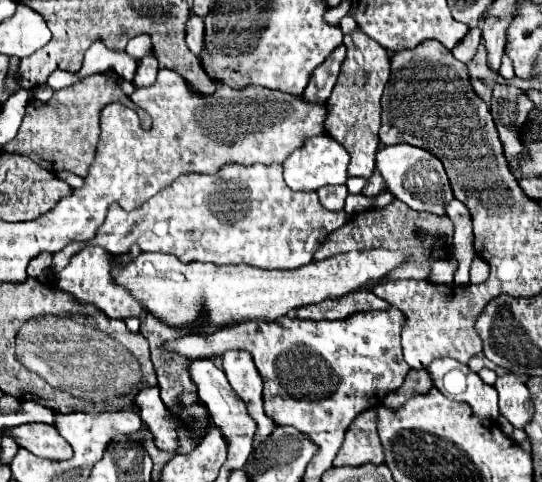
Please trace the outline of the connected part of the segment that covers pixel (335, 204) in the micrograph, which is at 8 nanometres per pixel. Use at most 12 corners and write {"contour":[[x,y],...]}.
{"contour":[[322,186],[318,198],[328,210],[342,210],[346,186]]}

